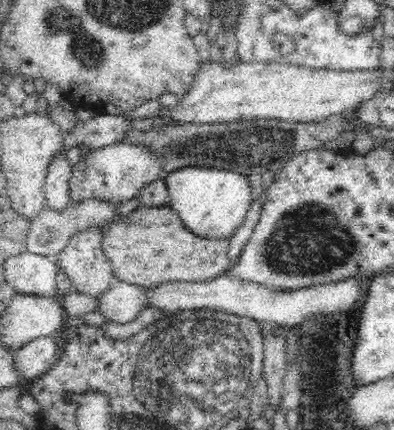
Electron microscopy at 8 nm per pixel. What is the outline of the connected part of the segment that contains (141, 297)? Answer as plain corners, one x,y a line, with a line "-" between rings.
115,281
98,297
97,310
116,324
132,322
147,306
150,289
127,282

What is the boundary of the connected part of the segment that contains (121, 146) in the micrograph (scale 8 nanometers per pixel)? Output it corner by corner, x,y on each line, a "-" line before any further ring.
120,140
113,145
90,151
85,159
73,166
72,172
69,180
70,205
76,206
86,198
99,198
111,204
119,204
137,198
146,184
158,179
161,162
159,156
153,154
149,148

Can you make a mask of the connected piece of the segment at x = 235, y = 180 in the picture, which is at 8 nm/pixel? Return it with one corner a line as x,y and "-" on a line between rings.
188,166
166,174
164,181
170,195
168,206
200,238
232,238
248,214
252,188
246,175
209,166

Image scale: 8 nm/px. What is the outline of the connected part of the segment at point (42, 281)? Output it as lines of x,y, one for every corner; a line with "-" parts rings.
24,252
4,263
5,280
17,293
55,296
57,263
40,254

